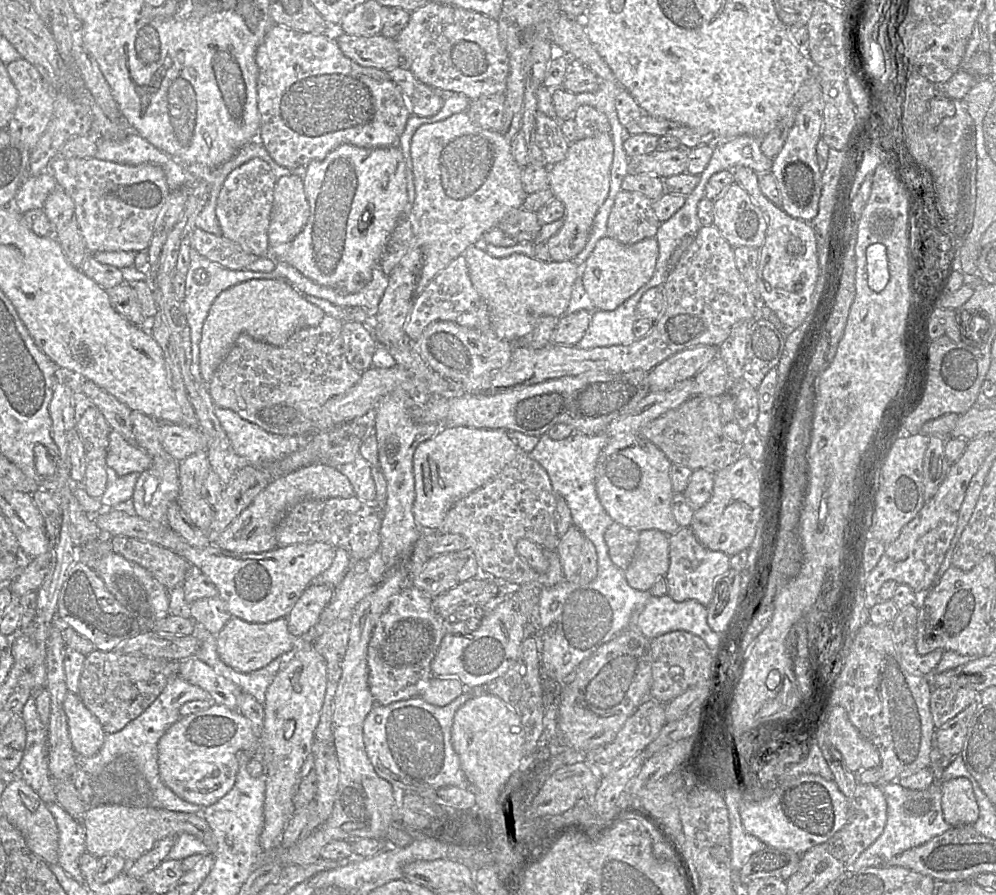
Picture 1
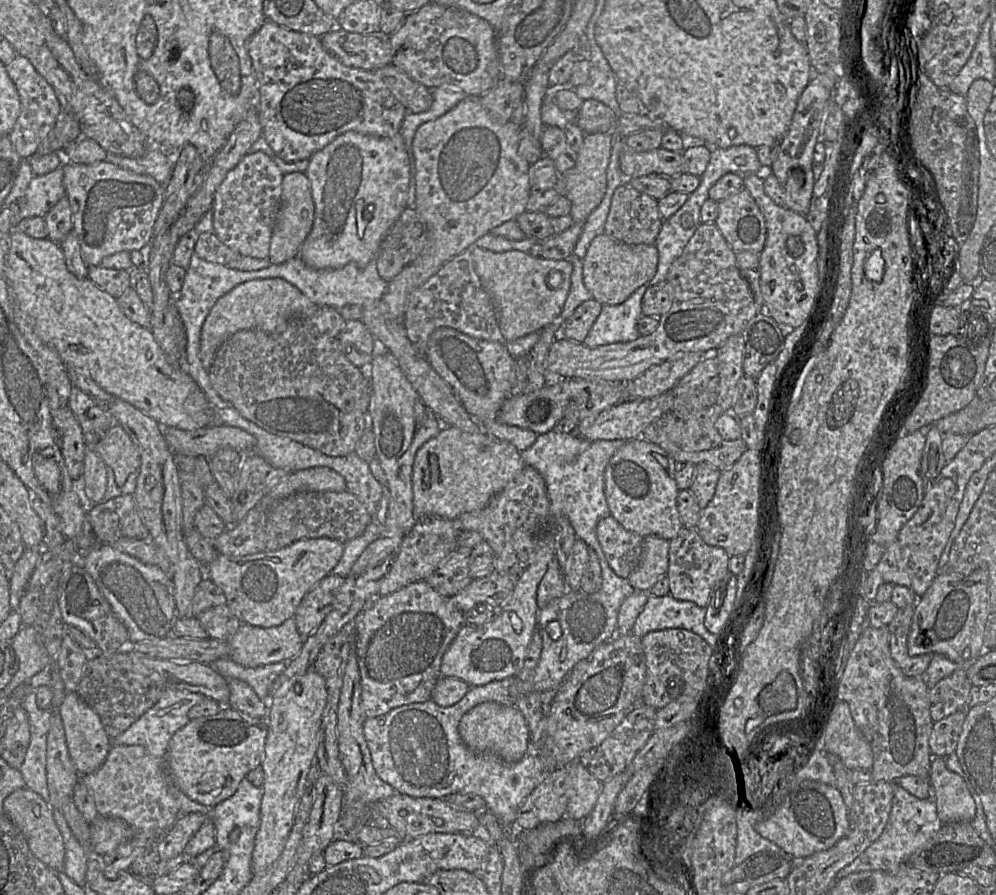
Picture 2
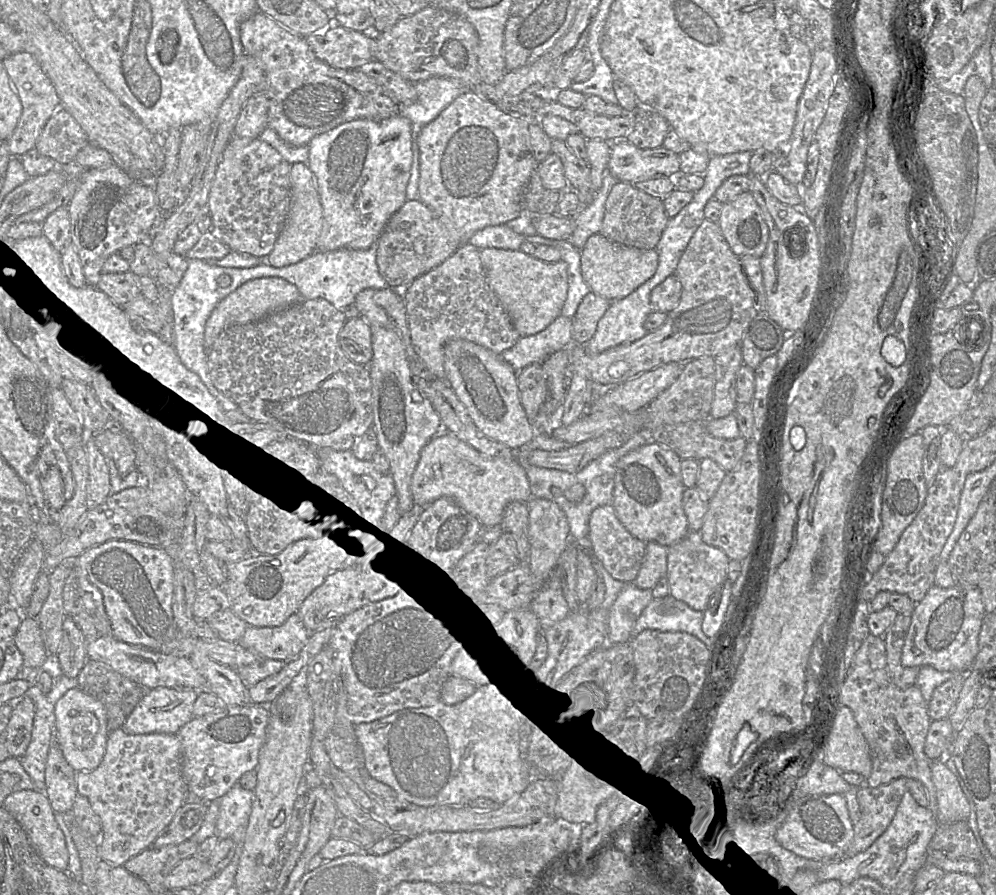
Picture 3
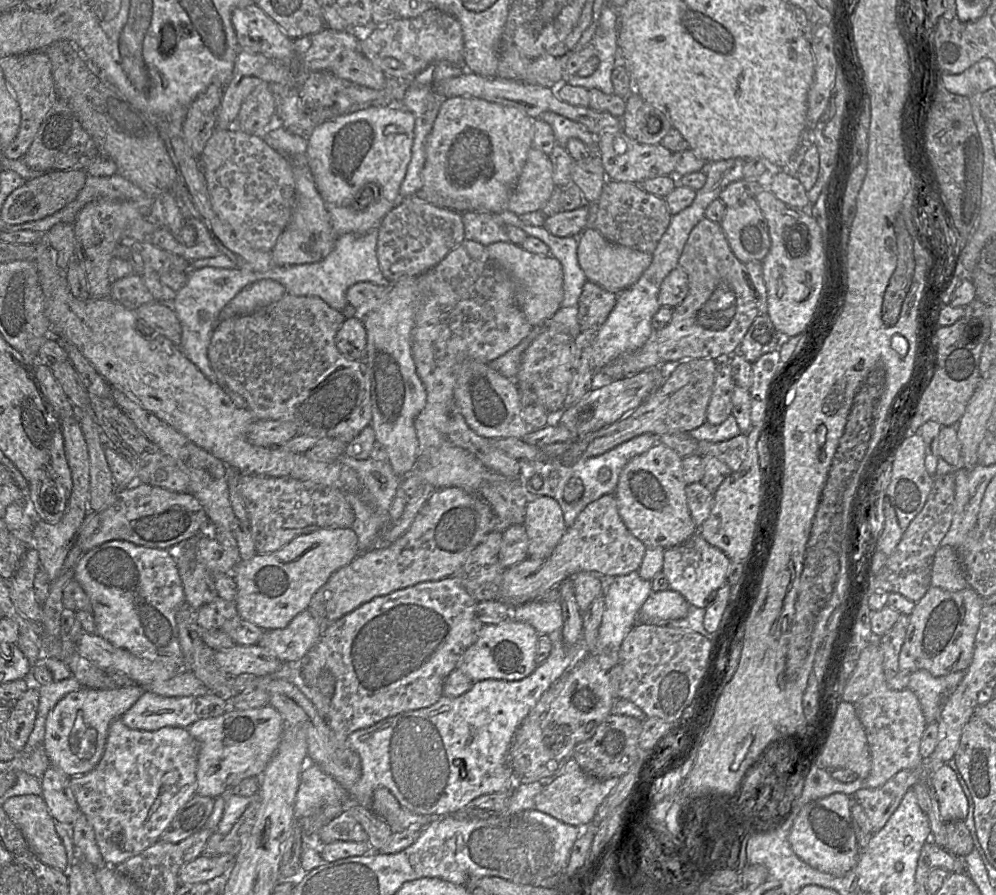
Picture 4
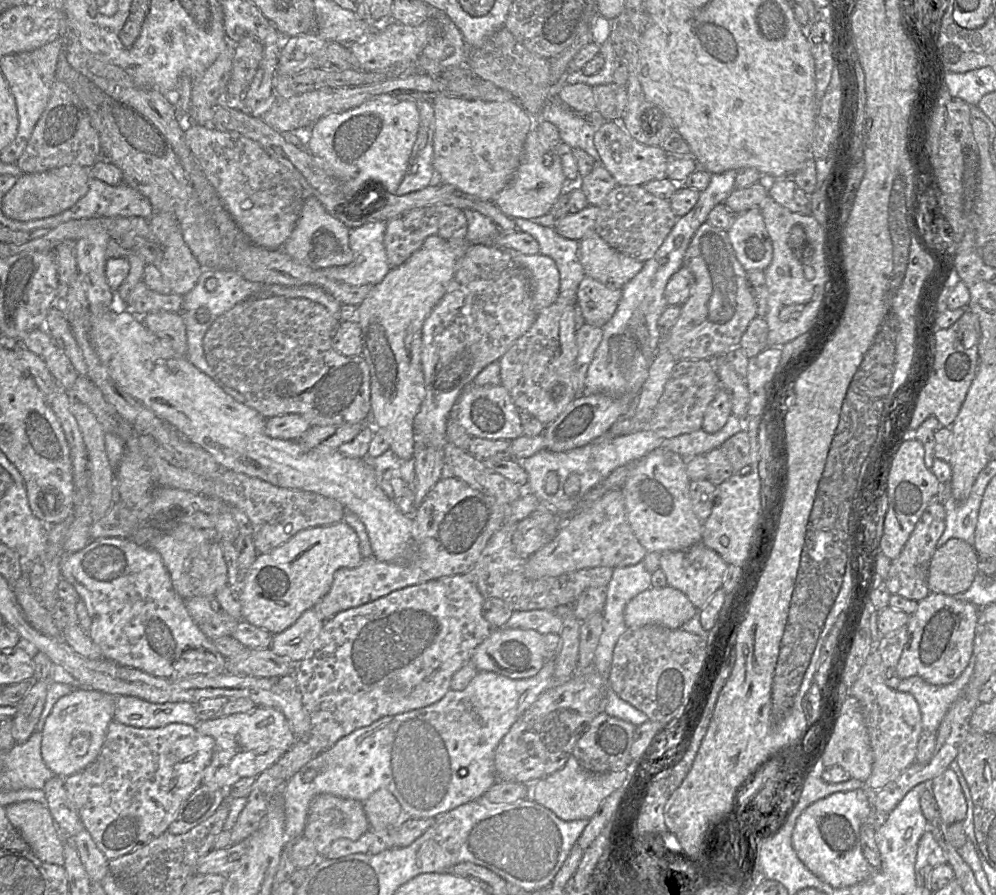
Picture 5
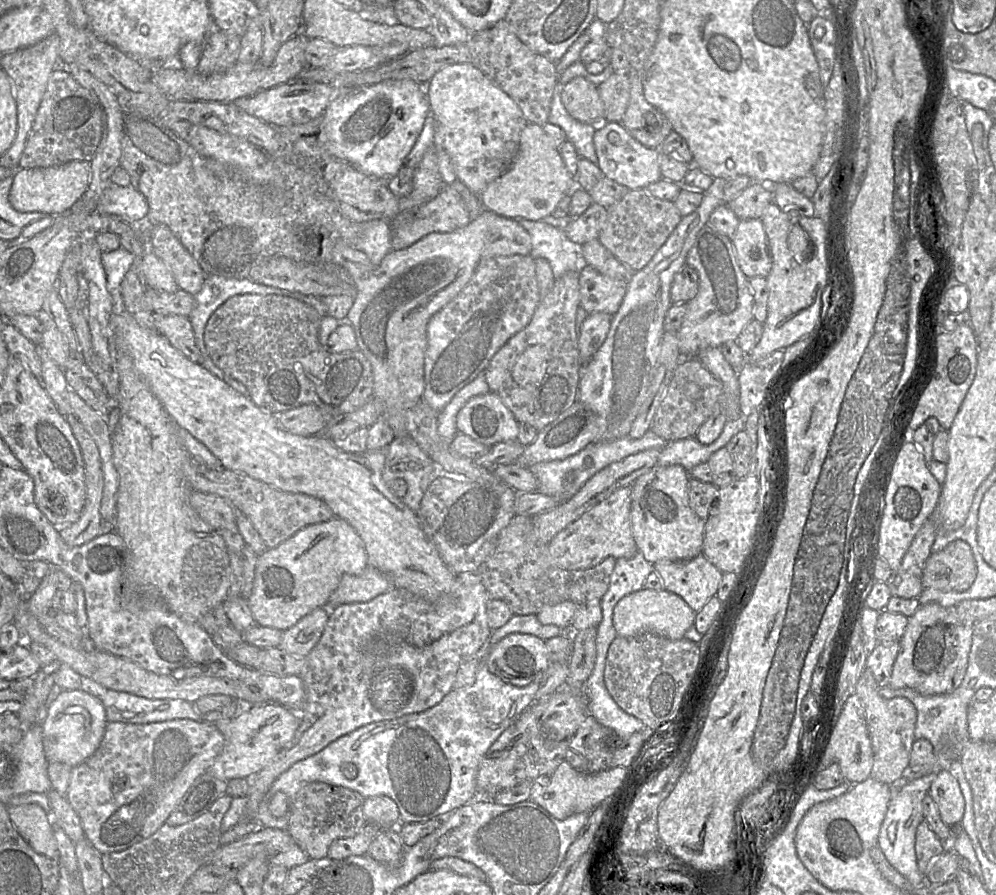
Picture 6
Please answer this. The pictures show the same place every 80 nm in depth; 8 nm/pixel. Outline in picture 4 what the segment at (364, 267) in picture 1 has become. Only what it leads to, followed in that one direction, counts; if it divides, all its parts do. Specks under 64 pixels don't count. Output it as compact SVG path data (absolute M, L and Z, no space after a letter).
M370 106L318 125L307 138L309 169L338 236L348 233L363 235L379 228L383 218L401 200L399 190L412 156L414 127L414 115L402 107Z

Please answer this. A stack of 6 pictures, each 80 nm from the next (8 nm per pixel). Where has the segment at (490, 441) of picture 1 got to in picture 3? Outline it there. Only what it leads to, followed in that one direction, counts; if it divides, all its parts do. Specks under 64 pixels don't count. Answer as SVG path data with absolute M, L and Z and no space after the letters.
M447 431L436 434L422 448L419 461L411 479L411 493L415 505L421 508L431 504L438 498L448 497L466 512L478 519L482 525L486 526L500 524L502 522L504 508L510 502L528 502L532 498L526 472L517 459L486 457Z

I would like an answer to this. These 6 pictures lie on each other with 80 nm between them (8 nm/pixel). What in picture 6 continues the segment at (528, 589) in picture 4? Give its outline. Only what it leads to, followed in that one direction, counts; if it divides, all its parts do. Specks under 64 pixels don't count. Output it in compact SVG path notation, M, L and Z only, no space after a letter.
M631 486L618 488L556 534L548 544L553 563L561 569L580 570L594 567L610 556L616 560L632 558L638 548L630 525L631 493Z

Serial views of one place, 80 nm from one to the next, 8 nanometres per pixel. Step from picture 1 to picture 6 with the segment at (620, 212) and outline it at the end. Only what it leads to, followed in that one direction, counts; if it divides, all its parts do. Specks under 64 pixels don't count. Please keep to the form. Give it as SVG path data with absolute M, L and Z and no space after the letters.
M646 189L629 190L619 201L606 208L607 219L600 230L598 239L631 272L641 270L650 262L682 219L674 202L654 197Z

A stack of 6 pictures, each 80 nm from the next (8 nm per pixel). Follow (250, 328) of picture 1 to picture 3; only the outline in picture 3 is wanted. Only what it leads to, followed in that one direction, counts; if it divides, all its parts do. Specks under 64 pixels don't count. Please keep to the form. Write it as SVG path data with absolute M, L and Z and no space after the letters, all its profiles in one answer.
M264 277L247 281L222 299L210 314L204 331L205 346L209 350L219 334L231 325L247 324L261 320L278 310L287 308L302 300L304 299L298 288L285 279Z

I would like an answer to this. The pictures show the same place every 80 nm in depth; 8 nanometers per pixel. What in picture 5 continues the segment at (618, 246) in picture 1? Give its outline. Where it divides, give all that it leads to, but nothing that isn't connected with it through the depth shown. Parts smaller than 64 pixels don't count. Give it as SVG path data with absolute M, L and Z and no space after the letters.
M595 230L579 241L579 260L587 276L619 289L644 265L644 262L610 247Z

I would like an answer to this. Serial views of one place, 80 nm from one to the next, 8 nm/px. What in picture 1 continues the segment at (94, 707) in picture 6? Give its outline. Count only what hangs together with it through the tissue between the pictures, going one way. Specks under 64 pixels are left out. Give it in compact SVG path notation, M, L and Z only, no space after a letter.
M72 692L67 693L63 708L76 755L78 757L96 755L106 737L97 717L84 705L79 695Z

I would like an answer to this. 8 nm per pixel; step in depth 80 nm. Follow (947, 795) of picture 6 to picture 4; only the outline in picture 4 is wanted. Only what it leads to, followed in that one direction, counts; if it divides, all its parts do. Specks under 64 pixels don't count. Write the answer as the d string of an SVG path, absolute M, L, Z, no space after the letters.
M944 764L933 772L930 780L936 791L943 821L964 821L968 815L968 800L953 769Z

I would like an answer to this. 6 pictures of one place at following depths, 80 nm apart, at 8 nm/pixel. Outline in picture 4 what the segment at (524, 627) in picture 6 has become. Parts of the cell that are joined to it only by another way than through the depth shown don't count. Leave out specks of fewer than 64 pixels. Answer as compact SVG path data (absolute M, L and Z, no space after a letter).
M534 600L511 608L511 619L531 625L540 634L550 634L563 626L560 601Z

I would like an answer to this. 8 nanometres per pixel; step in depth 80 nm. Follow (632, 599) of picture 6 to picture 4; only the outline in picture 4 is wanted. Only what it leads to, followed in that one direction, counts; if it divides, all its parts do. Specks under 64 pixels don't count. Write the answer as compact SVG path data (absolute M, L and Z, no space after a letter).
M668 589L652 592L638 613L638 621L672 621L688 614L690 604L678 592Z

